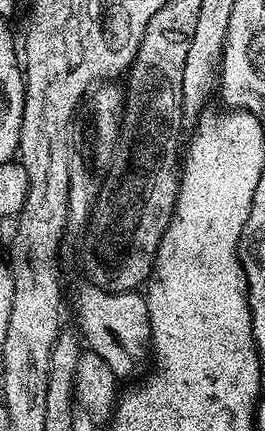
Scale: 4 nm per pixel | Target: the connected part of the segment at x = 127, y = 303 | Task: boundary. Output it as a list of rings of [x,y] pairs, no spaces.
[[[83,284],[74,294],[74,314],[78,317],[77,329],[85,345],[100,356],[100,360],[104,360],[108,368],[112,368],[119,380],[134,377],[137,379],[147,373],[148,359],[152,354],[150,317],[146,299],[138,290],[113,295],[97,290],[92,285]]]

